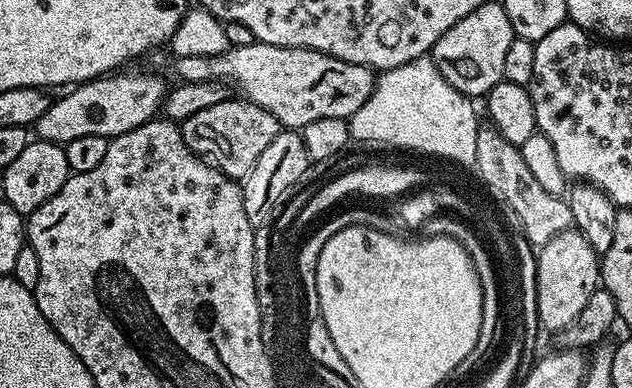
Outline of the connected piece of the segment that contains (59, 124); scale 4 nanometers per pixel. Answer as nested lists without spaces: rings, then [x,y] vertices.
[[[118,72],[115,74],[105,75],[100,78],[95,78],[90,82],[79,83],[76,87],[73,87],[66,96],[62,97],[60,100],[54,101],[46,108],[44,115],[40,116],[40,120],[38,120],[34,125],[35,135],[44,142],[52,142],[61,146],[65,146],[67,143],[72,140],[76,140],[77,137],[83,136],[104,136],[106,139],[115,138],[118,135],[123,135],[124,132],[130,132],[132,128],[139,127],[140,124],[144,124],[149,121],[153,121],[154,118],[157,117],[157,114],[161,111],[162,100],[166,97],[168,93],[168,86],[165,86],[163,80],[154,75],[154,74],[122,74],[126,72]]]

